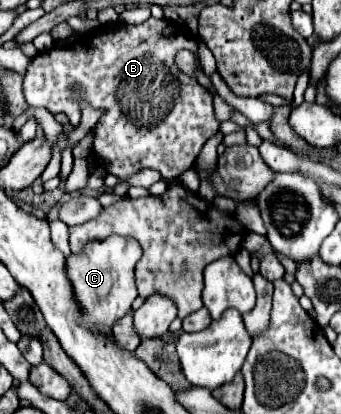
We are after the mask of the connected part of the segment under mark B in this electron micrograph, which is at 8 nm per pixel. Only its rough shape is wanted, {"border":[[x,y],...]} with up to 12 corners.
{"border":[[165,18],[53,46],[29,106],[103,110],[93,154],[163,182],[217,134],[213,96],[175,64],[197,42]]}

